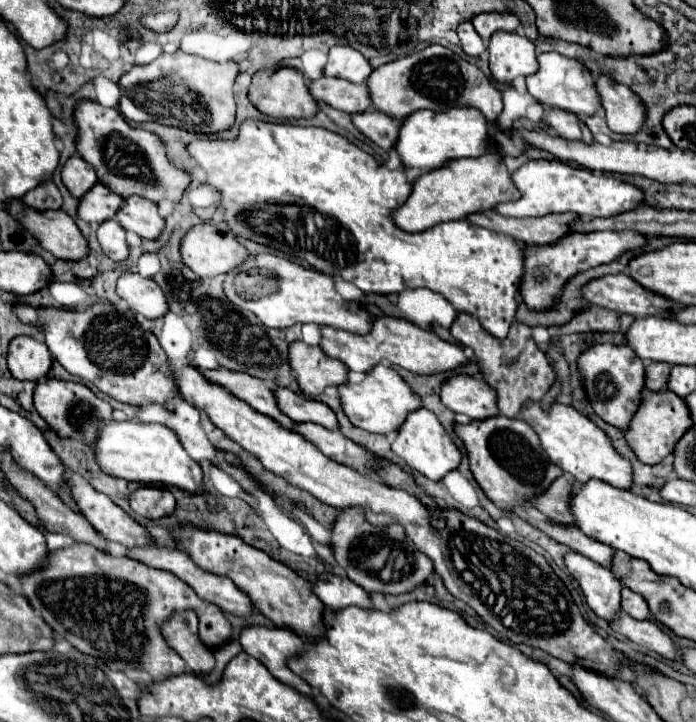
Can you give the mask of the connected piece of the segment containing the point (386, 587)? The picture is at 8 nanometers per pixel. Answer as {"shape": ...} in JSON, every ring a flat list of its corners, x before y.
{"shape":[[359,506,345,508,335,520,331,530,331,550,349,580,359,584,365,592,407,594,423,586,435,574,429,556,413,546,401,524,391,524,385,528,373,526,367,522,365,510]]}

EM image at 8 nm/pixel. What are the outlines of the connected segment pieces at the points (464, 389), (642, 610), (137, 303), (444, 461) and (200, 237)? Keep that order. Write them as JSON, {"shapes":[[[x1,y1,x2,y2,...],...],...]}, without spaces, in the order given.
{"shapes":[[[453,376,441,386,441,402,473,420,487,420,499,414,497,394,485,382,471,376]],[[627,586,623,588,621,594,623,594,621,608,623,608,629,616,633,616,635,620,647,620,647,618,649,618,649,606,647,606,647,602,643,600,643,596,639,596,637,592,629,590]],[[125,272,117,282,117,294,127,300,129,308,145,318,161,318,169,312,167,298,155,280]],[[419,408,417,412,411,412,405,420,405,424,399,428,397,438,391,444,393,452,407,462,409,468,421,472,423,476,427,476,429,480,443,480,445,474,453,472,459,468,461,464,461,452,459,448,453,444,451,436,445,432,445,428,441,426,441,422,437,420,437,416,425,408]],[[199,224,183,238,181,256,197,276,219,276,241,266,249,258,249,252,231,232,221,232,211,224]]]}

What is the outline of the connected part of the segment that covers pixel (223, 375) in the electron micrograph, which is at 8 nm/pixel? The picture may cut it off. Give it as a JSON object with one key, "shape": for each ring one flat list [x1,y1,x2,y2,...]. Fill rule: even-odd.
{"shape":[[215,368,215,370,201,370,199,372,203,374,205,380,209,380,211,384,217,384,221,388,225,388,227,392,231,392,235,398,247,402,255,412,259,414,265,414,273,420,277,420,281,426,285,428,293,428,295,422,289,420,279,408,277,408,277,402,275,402,275,396,271,392,271,388,263,382,263,380,257,380,249,374,243,374,243,372,233,372,233,370,225,370,225,368]]}

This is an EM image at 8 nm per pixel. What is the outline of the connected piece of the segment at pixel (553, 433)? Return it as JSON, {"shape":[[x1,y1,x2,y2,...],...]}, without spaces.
{"shape":[[555,402,551,406,551,412,543,412,539,404,525,404,525,408,521,410,521,418,535,428,535,432,539,434,541,446,545,448,545,452,549,454,553,464,557,464,559,468,569,472,575,478,575,482,585,484,595,478,595,480,607,482,615,488,631,490,631,484,633,484,631,462,625,460,613,448,611,438,597,424,593,424,589,418,579,414,573,406,563,406,563,404]]}

